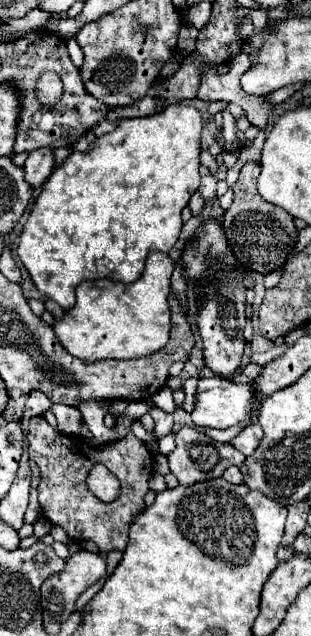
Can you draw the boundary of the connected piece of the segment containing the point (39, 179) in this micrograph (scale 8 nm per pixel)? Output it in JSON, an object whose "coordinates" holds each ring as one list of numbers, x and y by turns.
{"coordinates":[[39,148,33,154,29,154,23,170,25,170,25,182,31,188,39,188,55,168,51,148]]}

